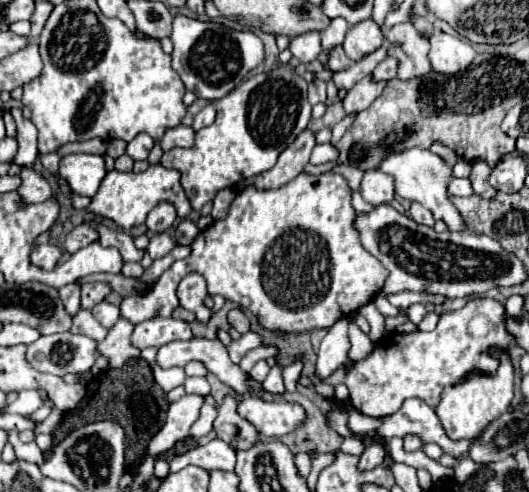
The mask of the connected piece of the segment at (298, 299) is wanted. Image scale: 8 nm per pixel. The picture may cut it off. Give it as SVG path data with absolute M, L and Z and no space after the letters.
M334 171L322 175L300 173L288 185L268 193L246 193L246 189L238 191L230 205L228 217L214 221L206 231L200 231L192 243L190 257L174 261L172 267L162 273L150 295L144 299L138 295L124 297L120 307L122 317L134 325L152 317L170 317L178 307L176 287L180 279L196 271L206 277L210 295L218 293L224 299L254 311L264 329L312 331L316 327L330 327L340 317L346 317L364 303L372 301L382 291L382 285L388 277L388 269L362 247L354 221L356 211L352 207L352 189L348 181Z

